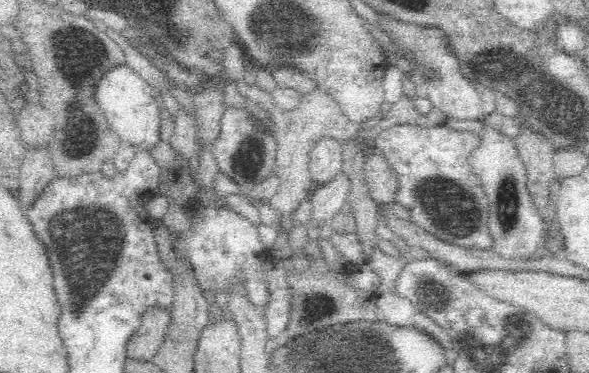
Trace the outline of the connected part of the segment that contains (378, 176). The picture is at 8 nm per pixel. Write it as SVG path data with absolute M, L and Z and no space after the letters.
M366 156L364 174L368 182L370 197L378 208L390 207L394 204L398 192L398 176L390 168L383 156Z

